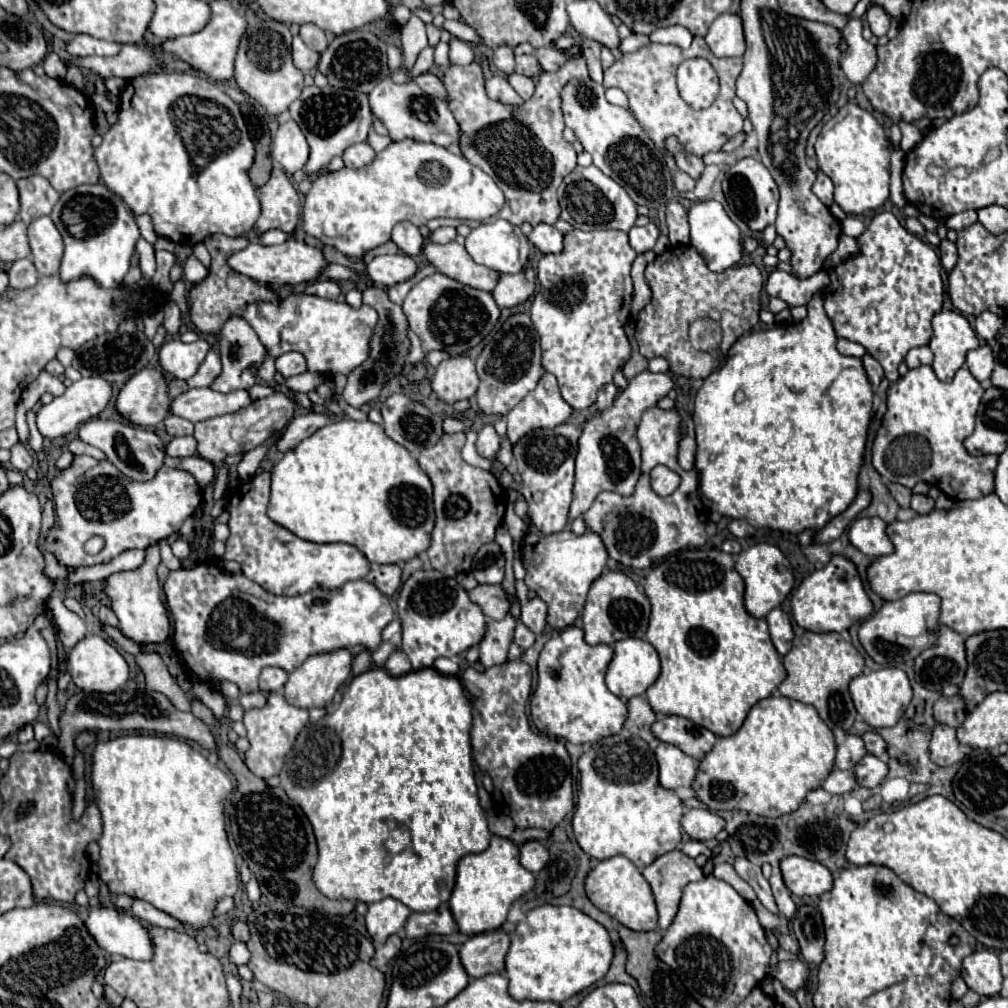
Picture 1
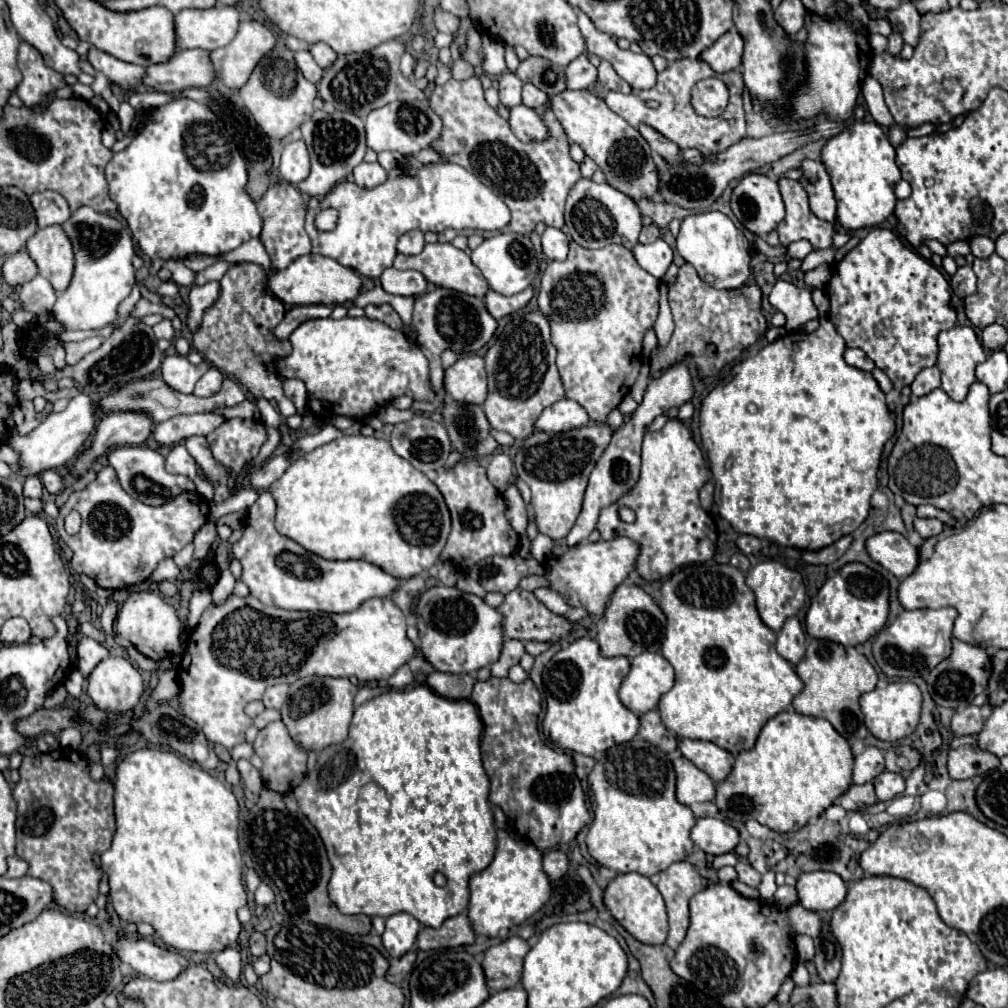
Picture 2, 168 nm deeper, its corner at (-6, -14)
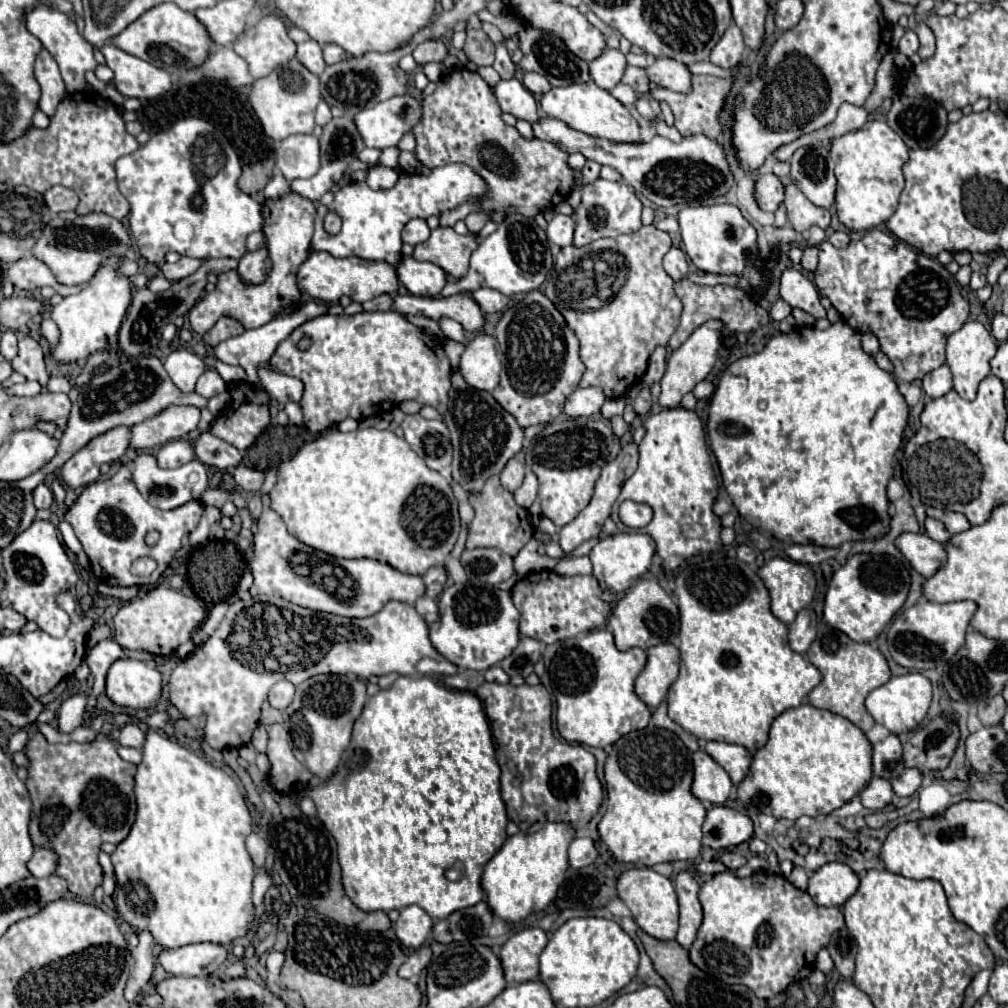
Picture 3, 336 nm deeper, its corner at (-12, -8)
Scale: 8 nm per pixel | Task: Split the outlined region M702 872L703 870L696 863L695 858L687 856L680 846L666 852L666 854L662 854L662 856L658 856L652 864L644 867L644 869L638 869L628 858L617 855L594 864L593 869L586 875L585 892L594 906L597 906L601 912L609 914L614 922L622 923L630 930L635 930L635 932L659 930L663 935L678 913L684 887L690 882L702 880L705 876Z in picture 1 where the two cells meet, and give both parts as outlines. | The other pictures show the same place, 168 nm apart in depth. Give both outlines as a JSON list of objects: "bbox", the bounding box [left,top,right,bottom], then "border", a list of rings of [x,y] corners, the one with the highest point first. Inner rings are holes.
[{"bbox":[641,846,705,935],"border":[[[680,846],[670,852],[666,852],[666,854],[662,854],[662,856],[658,856],[652,864],[641,869],[642,876],[650,884],[650,889],[654,895],[658,913],[657,929],[661,932],[661,935],[666,933],[667,928],[672,924],[678,913],[684,887],[690,884],[690,882],[702,880],[705,876],[702,872],[702,868],[696,863],[695,858],[687,856]]]},{"bbox":[585,856,658,932],"border":[[[613,856],[594,864],[593,869],[586,875],[585,892],[601,912],[609,914],[614,922],[635,930],[635,932],[657,931],[658,913],[650,884],[628,858]]]}]

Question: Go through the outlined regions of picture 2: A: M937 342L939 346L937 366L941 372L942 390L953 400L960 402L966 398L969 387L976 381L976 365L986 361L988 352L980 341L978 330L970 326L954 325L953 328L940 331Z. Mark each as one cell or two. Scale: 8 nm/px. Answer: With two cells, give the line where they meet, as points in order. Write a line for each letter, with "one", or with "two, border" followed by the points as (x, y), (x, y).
A: one

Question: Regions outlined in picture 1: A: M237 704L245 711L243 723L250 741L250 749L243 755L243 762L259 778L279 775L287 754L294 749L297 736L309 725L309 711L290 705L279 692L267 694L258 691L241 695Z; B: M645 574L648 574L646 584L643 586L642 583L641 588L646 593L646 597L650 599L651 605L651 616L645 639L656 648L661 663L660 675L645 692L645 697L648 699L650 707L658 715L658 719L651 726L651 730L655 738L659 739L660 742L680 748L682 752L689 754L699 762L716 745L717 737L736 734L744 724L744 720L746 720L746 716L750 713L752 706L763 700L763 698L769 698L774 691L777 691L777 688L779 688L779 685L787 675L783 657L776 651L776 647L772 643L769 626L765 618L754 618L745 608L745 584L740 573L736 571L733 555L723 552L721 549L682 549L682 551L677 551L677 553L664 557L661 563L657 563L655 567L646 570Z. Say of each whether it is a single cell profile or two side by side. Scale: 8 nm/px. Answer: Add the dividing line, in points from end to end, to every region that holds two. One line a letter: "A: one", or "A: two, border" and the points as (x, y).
A: two, border (268, 694), (266, 696), (266, 703), (262, 707), (255, 707), (245, 711)
B: two, border (658, 716), (679, 715), (688, 718), (706, 727), (716, 737)

